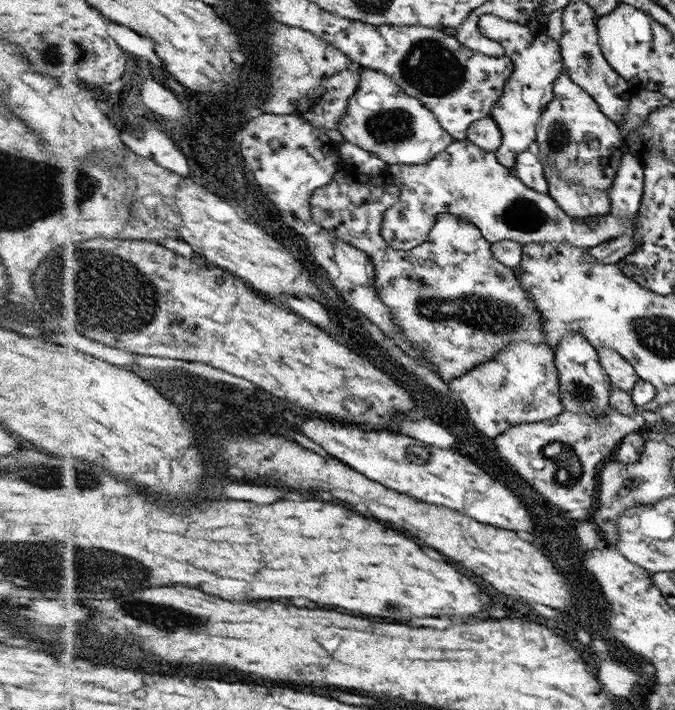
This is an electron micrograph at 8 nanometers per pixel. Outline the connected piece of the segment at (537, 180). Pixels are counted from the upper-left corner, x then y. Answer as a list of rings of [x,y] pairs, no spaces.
[[[530,150],[522,151],[516,155],[512,174],[532,190],[540,193],[548,192],[548,181],[545,177],[544,165],[540,158]]]

